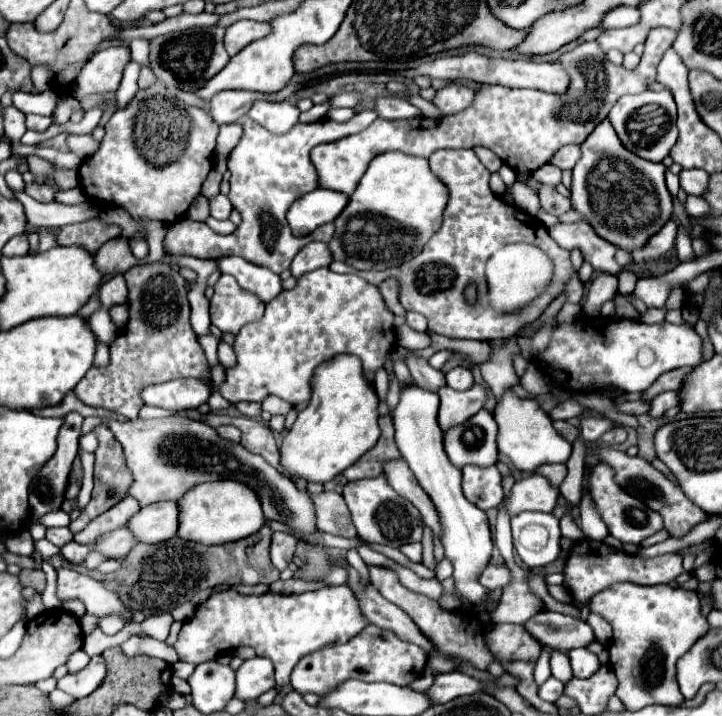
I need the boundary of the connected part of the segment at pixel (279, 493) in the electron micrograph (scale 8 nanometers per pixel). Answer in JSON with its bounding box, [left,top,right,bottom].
[108,418,332,582]

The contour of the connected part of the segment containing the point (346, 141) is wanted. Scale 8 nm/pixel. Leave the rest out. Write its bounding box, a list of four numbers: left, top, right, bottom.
[310,28,676,196]

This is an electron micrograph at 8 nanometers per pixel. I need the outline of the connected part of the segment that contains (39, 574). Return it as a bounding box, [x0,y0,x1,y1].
[18,570,46,592]

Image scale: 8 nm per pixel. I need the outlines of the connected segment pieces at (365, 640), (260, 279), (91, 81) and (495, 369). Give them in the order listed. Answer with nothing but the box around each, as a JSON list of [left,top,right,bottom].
[[292,624,428,694],[216,256,282,302],[74,46,130,98],[482,338,520,398]]

